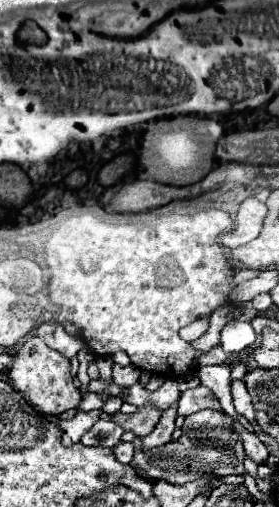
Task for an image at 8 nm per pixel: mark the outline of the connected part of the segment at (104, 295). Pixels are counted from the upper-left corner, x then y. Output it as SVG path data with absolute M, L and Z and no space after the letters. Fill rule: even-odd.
M205 210L189 216L165 214L149 222L125 224L105 222L93 214L71 216L45 244L47 266L51 268L49 300L59 306L59 312L53 314L55 322L71 322L95 356L107 358L115 352L125 352L137 368L163 378L179 378L187 374L195 360L199 366L229 362L231 354L223 352L223 348L199 352L179 338L179 328L197 318L209 316L223 304L229 304L229 296L221 296L213 290L233 276L233 268L223 256L223 244L217 240L229 230L231 216L223 210ZM193 302L207 304L207 308L193 308Z

